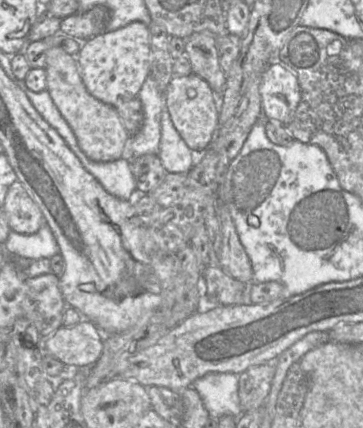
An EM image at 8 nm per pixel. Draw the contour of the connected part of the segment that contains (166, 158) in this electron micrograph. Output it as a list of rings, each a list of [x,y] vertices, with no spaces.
[[[163,96],[161,113],[161,138],[158,157],[167,173],[186,174],[196,161],[195,153],[186,144],[172,122],[166,107],[165,96]]]

